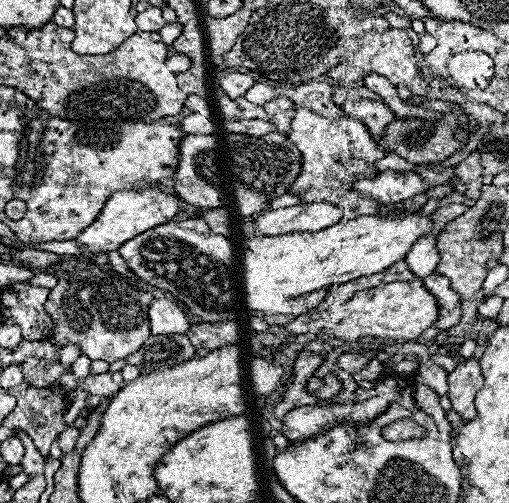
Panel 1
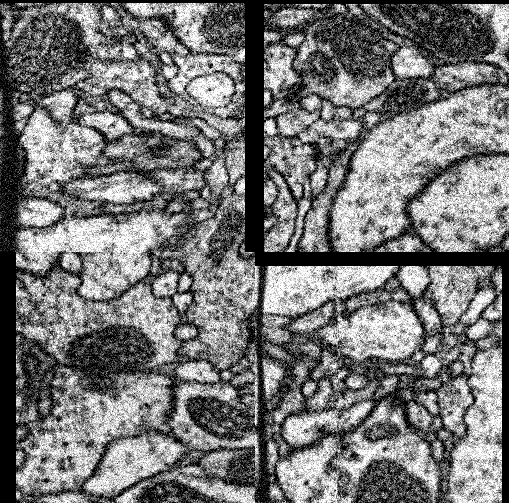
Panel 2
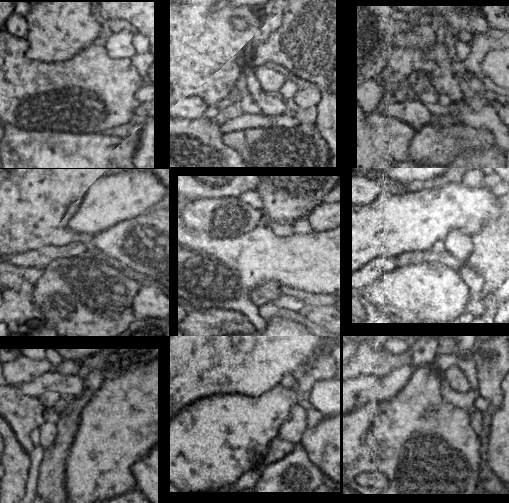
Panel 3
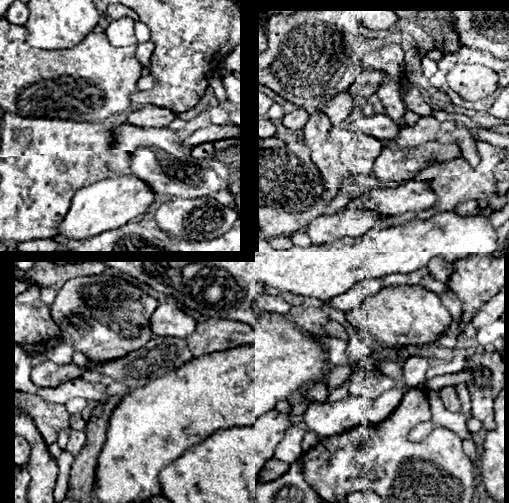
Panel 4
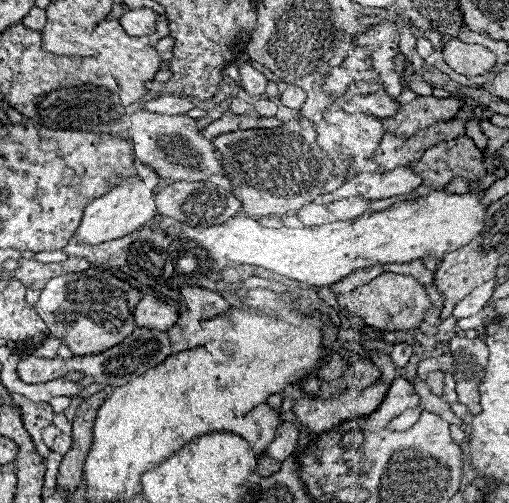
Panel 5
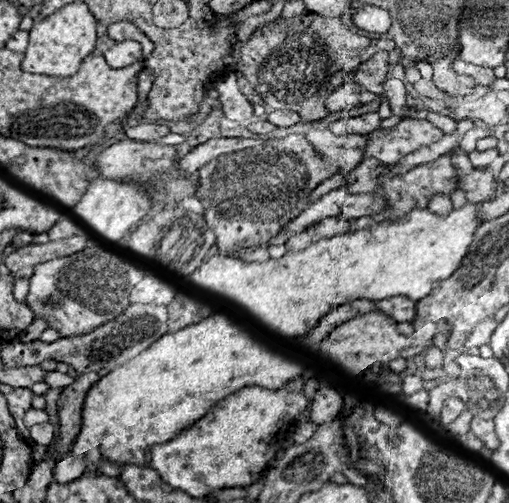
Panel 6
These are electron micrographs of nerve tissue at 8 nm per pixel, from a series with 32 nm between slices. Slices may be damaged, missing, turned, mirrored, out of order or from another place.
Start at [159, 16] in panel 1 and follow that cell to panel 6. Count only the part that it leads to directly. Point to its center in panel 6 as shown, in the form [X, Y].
[125, 54]

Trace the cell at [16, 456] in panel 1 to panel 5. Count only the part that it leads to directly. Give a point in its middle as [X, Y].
[7, 451]

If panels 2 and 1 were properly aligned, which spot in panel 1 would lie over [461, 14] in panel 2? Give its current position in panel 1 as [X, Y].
[222, 269]

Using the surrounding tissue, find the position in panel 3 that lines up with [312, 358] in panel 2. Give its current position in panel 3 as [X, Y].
[357, 316]

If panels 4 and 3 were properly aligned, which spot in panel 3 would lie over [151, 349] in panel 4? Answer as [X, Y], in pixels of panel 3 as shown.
[135, 330]

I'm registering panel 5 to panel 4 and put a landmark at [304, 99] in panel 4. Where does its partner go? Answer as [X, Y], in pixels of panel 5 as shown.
[299, 76]

